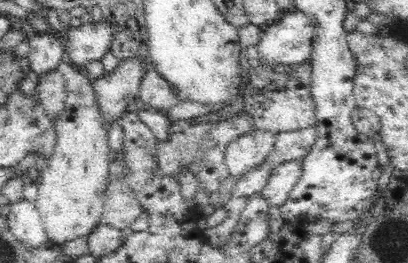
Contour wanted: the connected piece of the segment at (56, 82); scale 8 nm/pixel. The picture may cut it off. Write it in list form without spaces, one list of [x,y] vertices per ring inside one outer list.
[[[58,68],[37,80],[35,93],[39,96],[42,107],[46,109],[48,117],[54,124],[60,112],[64,110],[67,100],[65,77],[58,71]]]

